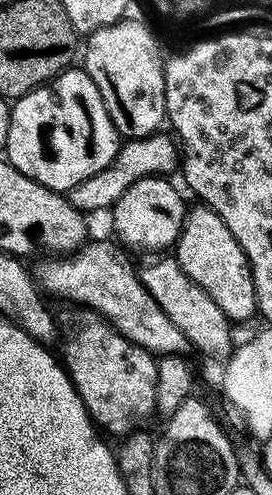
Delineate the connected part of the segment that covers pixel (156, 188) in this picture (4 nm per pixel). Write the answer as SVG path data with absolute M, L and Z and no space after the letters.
M146 177L135 181L135 185L131 185L113 204L111 216L113 227L117 230L116 238L126 248L138 247L141 251L153 251L149 253L165 253L181 236L187 203L181 200L180 193L167 180L165 177Z

